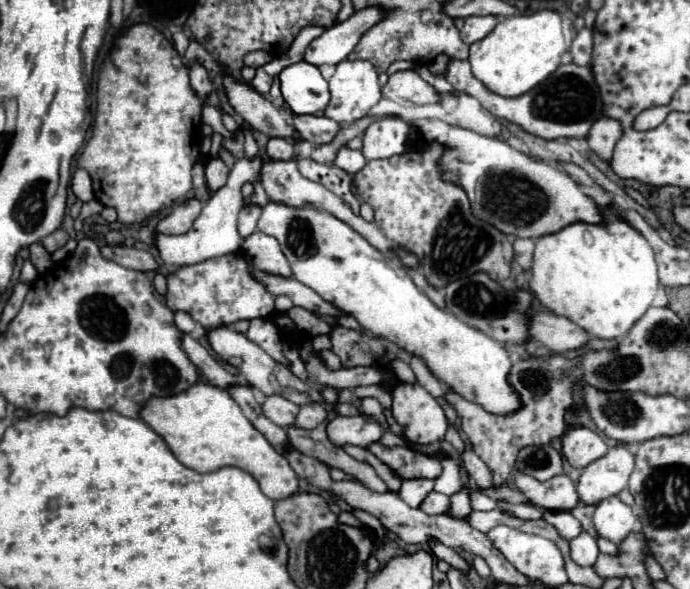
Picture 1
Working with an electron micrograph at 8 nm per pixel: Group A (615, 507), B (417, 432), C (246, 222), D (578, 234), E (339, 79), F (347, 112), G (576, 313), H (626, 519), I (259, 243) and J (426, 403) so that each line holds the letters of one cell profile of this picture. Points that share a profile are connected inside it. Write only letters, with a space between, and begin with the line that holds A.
A H
B J
C
D G
E F
I

